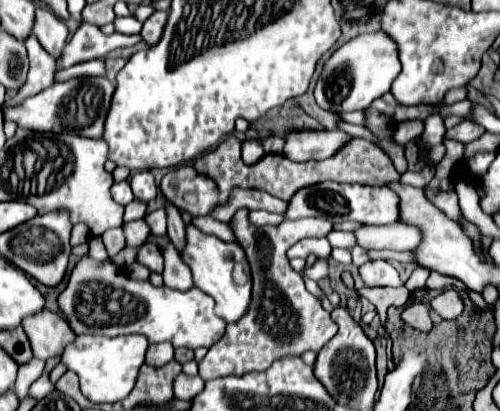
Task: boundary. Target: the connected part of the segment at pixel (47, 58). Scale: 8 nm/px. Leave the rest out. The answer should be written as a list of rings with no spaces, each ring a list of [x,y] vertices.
[[[29,34],[25,38],[25,48],[29,52],[29,74],[27,74],[25,84],[17,92],[21,100],[35,96],[41,90],[49,88],[53,84],[53,76],[57,72],[57,60],[39,46],[39,40],[33,34]]]

